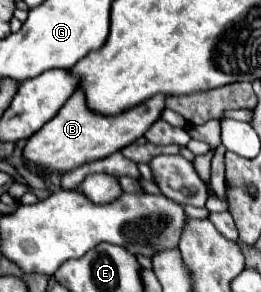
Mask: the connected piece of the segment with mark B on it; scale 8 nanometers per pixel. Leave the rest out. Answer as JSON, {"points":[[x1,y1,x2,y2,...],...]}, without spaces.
{"points":[[76,90,60,108,60,112,28,138,22,158,26,164,34,162,44,176,50,176,54,172,72,172,86,162,106,158,146,134,146,130,160,118,160,112,164,110,164,98,166,96,158,94,158,98,150,98,134,110,126,110,126,114,118,114,114,118,98,118,98,114,90,114,90,110,82,106,82,94]]}

